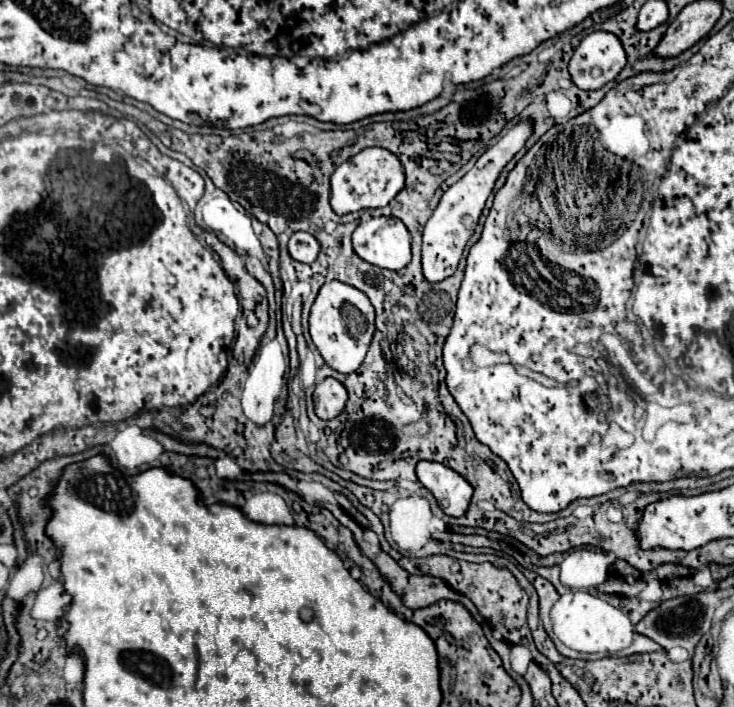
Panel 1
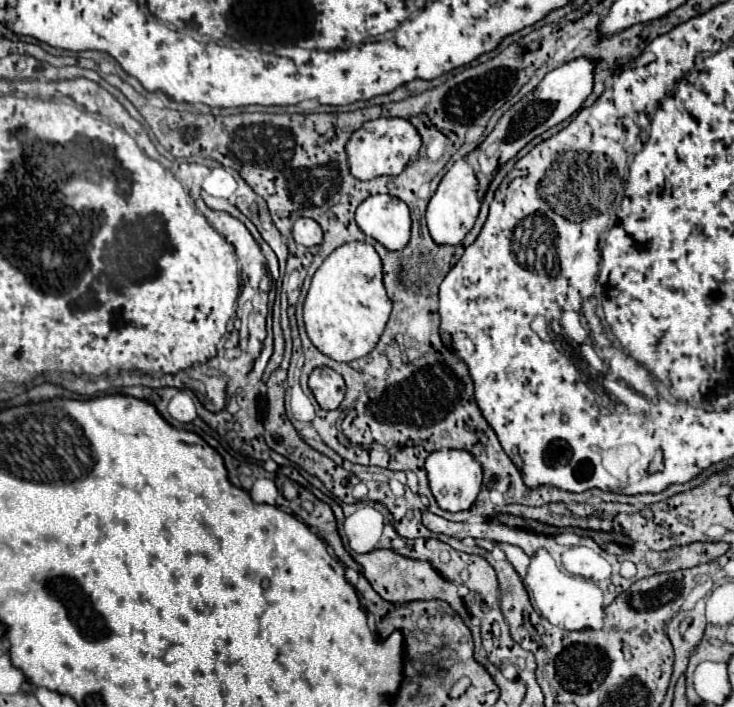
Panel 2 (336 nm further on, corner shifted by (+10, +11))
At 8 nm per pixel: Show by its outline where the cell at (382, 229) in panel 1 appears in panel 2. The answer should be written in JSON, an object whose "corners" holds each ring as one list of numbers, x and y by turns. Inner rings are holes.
{"corners":[[377,194,363,200,355,212,357,226,387,250,403,250,409,242,409,208,395,196]]}

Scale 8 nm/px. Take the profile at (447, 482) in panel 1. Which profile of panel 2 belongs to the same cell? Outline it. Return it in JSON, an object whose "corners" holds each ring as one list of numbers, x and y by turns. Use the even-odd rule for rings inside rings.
{"corners":[[437,450,425,460,425,470,429,478,429,488,439,504,439,508,449,512,469,510,481,488,481,464,469,456,465,450]]}

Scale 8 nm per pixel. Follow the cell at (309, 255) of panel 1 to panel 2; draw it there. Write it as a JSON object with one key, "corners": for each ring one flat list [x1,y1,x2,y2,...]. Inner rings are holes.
{"corners":[[299,218,293,226,293,238,301,246,317,246,323,240,323,232,315,220]]}

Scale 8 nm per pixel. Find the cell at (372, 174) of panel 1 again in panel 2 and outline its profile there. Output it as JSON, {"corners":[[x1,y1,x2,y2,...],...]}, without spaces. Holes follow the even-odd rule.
{"corners":[[377,118,365,122,359,130,355,130,345,146,349,172,357,180,373,180,377,176,399,176,407,162,419,152,421,138,415,126,403,118]]}

